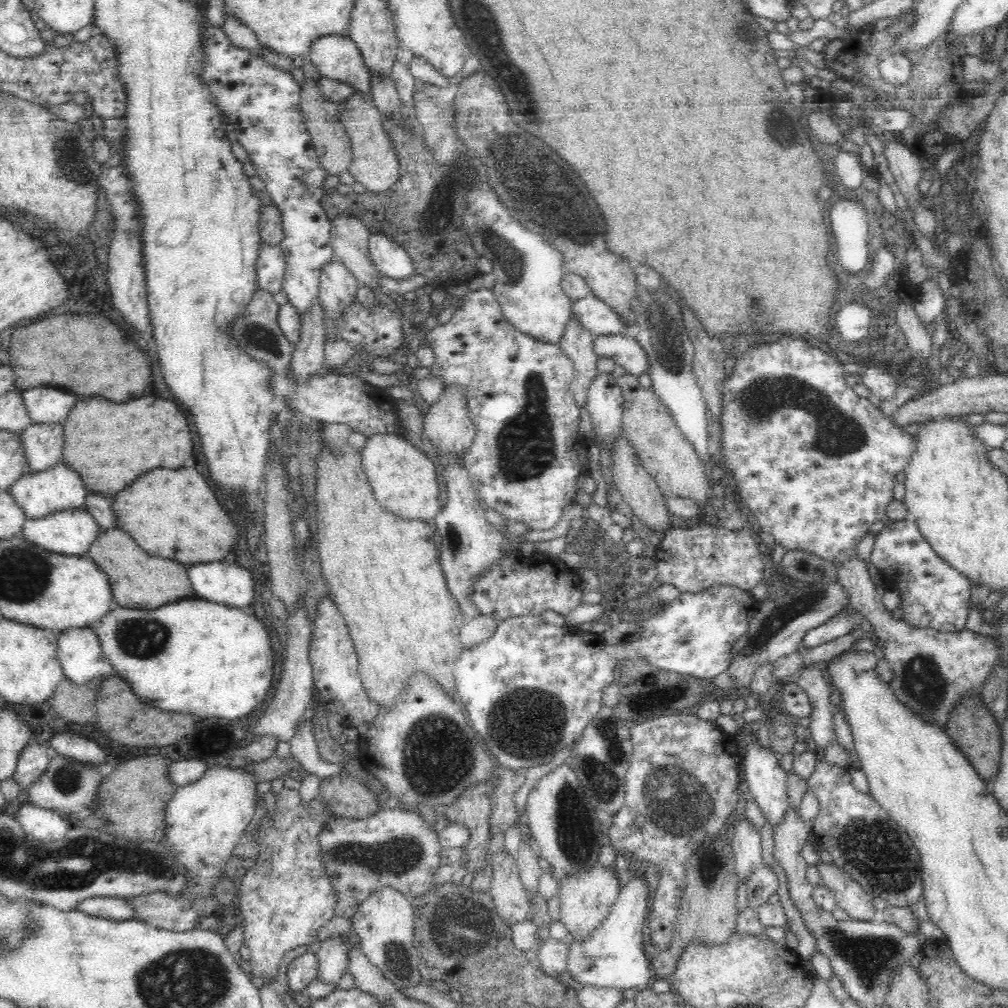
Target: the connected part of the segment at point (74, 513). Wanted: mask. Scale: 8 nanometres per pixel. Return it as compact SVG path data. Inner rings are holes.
M82 506L76 507L76 510L62 510L62 512L42 516L42 518L27 519L24 522L22 534L27 542L32 542L49 552L65 556L82 556L86 555L99 536L99 527L90 512Z

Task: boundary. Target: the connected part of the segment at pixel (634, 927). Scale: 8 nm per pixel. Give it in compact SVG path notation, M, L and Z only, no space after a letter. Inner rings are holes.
M638 872L619 888L616 900L606 918L587 936L581 939L566 937L567 970L583 985L618 987L621 990L643 990L652 983L650 966L642 947L642 925L646 920L650 887L646 875Z

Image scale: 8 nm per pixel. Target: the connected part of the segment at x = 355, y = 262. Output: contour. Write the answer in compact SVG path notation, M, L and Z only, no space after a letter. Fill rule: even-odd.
M342 213L331 220L330 244L334 258L354 275L357 285L366 285L372 292L380 289L381 275L368 250L371 234L362 219Z

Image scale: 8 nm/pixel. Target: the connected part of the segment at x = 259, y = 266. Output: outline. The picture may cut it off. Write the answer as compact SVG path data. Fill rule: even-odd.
M262 241L256 257L256 284L273 295L283 290L286 261L281 245Z

